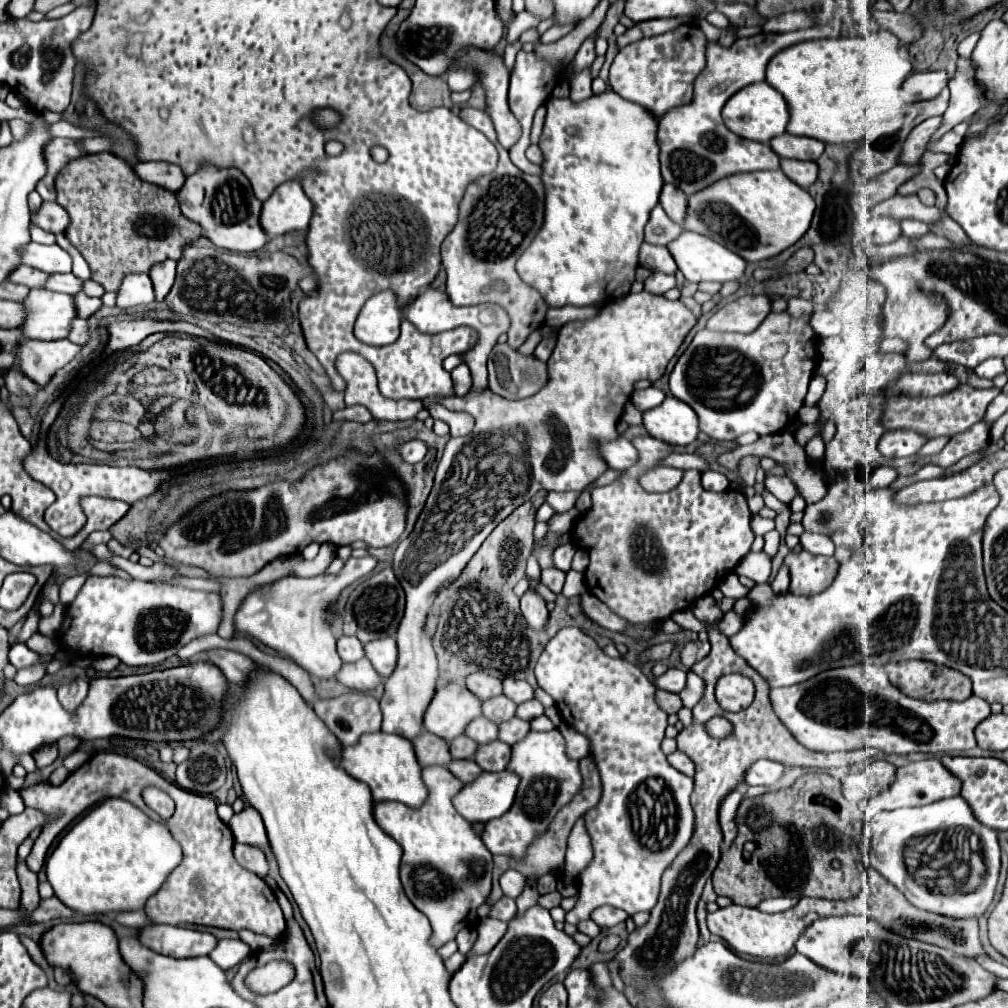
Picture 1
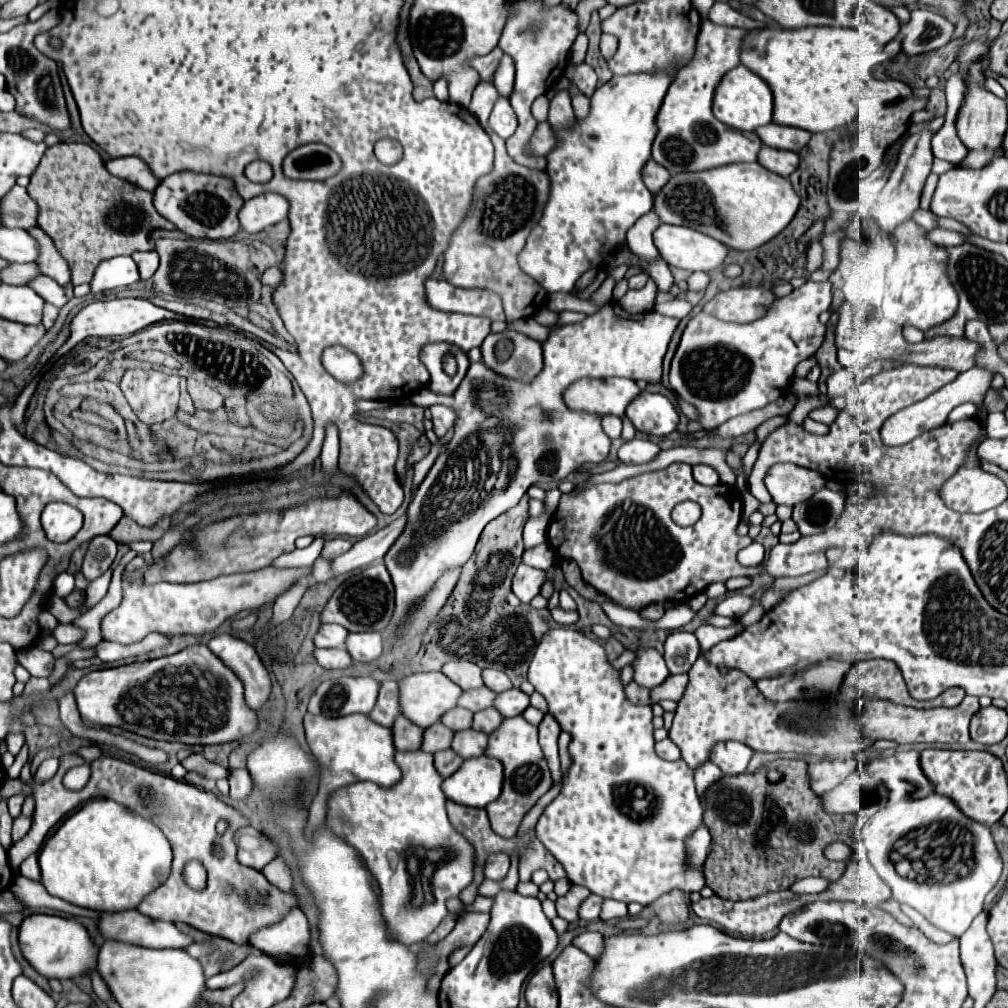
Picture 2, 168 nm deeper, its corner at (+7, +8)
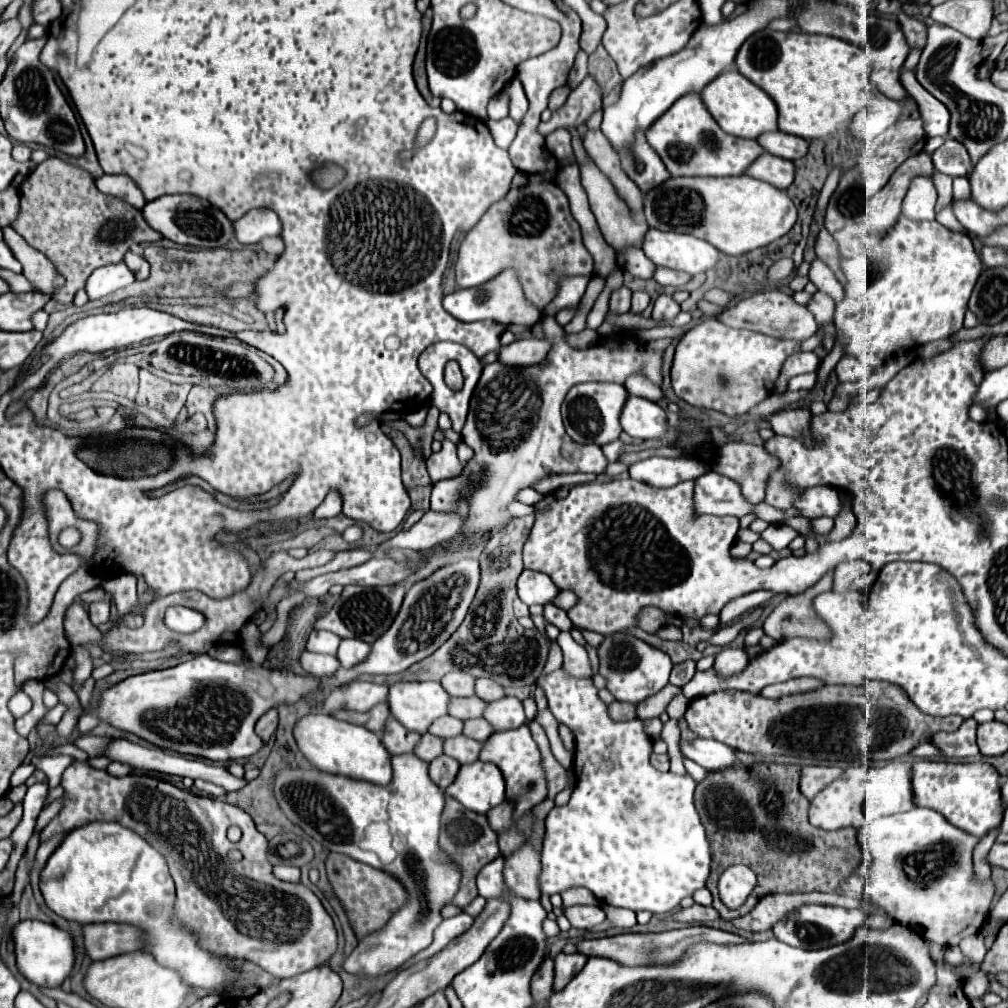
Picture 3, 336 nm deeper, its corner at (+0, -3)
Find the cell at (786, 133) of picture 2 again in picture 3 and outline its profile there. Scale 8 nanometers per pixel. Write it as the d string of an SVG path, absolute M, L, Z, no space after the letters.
M782 131L764 133L758 137L758 143L764 147L764 151L768 151L776 157L790 159L790 161L802 159L808 153L808 141L806 139L798 139L796 135L788 135Z

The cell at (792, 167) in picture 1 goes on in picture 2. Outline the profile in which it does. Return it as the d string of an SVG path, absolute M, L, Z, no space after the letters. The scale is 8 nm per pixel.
M763 146L759 156L757 156L757 162L761 166L765 166L767 170L773 170L775 174L787 178L791 176L791 172L797 168L799 164L799 156L795 152L787 152L787 150L775 150L775 148L769 148L769 146Z

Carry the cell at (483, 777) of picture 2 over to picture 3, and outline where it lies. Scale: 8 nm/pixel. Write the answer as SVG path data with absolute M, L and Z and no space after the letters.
M476 761L462 765L456 781L446 789L446 795L460 801L474 813L486 813L492 807L504 803L504 777L494 763Z

